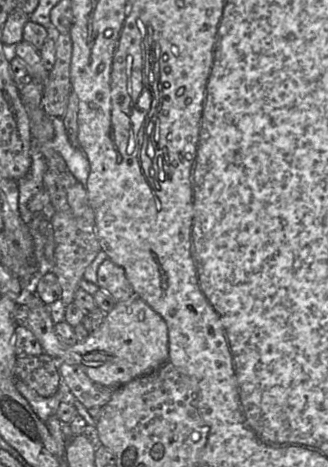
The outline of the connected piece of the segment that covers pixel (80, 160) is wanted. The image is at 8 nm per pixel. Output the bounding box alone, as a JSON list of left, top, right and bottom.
[52,117,90,187]

